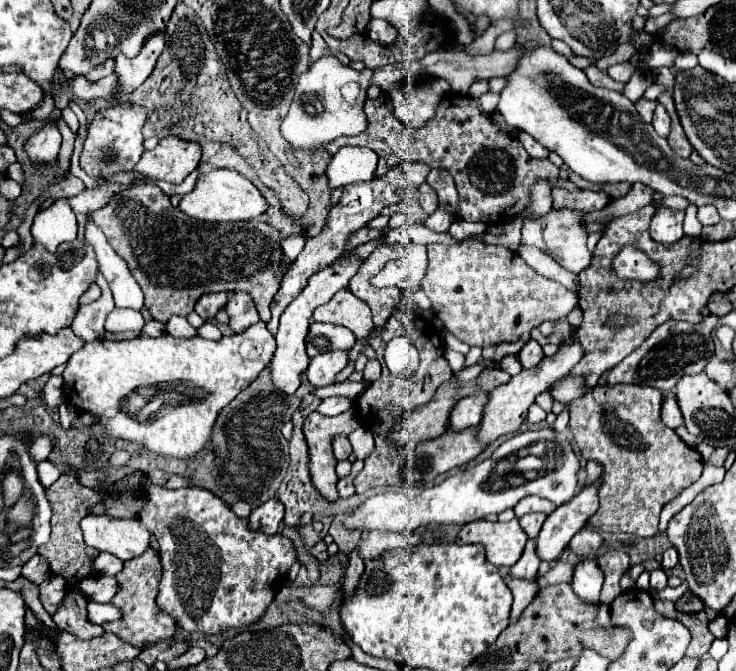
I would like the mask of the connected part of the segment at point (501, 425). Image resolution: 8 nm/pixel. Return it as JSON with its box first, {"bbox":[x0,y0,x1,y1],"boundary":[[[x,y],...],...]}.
{"bbox":[478,340,584,442],"boundary":[[[574,340],[570,344],[562,344],[554,356],[544,358],[538,366],[534,366],[530,370],[524,368],[518,376],[512,376],[510,382],[494,388],[490,392],[490,400],[484,406],[484,418],[480,422],[482,428],[480,428],[478,438],[484,442],[494,442],[498,436],[518,430],[522,420],[528,414],[528,408],[534,404],[536,396],[542,392],[548,392],[558,380],[562,380],[582,360],[582,356],[584,356],[584,348],[582,348],[582,344],[578,344],[578,340]]]}

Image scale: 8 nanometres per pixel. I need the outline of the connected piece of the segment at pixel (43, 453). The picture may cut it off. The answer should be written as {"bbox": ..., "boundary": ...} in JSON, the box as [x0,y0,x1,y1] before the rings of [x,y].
{"bbox":[30,436,52,462],"boundary":[[[42,436],[38,438],[32,446],[30,446],[30,454],[34,458],[34,462],[40,462],[40,460],[46,460],[48,454],[52,450],[52,438],[50,436]]]}

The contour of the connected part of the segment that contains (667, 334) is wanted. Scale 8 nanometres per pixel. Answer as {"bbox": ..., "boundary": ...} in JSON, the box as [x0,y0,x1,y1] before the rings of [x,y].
{"bbox":[608,314,718,392],"boundary":[[[708,314],[698,324],[686,324],[678,320],[668,320],[660,324],[658,330],[652,332],[630,356],[626,356],[618,366],[614,366],[608,374],[608,384],[632,382],[632,384],[646,384],[660,388],[662,392],[672,390],[678,380],[686,374],[698,374],[706,368],[706,362],[714,354],[714,340],[712,330],[718,326],[718,316]]]}

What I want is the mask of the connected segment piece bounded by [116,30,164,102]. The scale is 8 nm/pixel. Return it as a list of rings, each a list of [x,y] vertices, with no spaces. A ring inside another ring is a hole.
[[[164,30],[148,36],[138,56],[116,56],[116,74],[118,74],[118,102],[128,102],[130,92],[134,92],[154,70],[154,64],[164,48]]]

